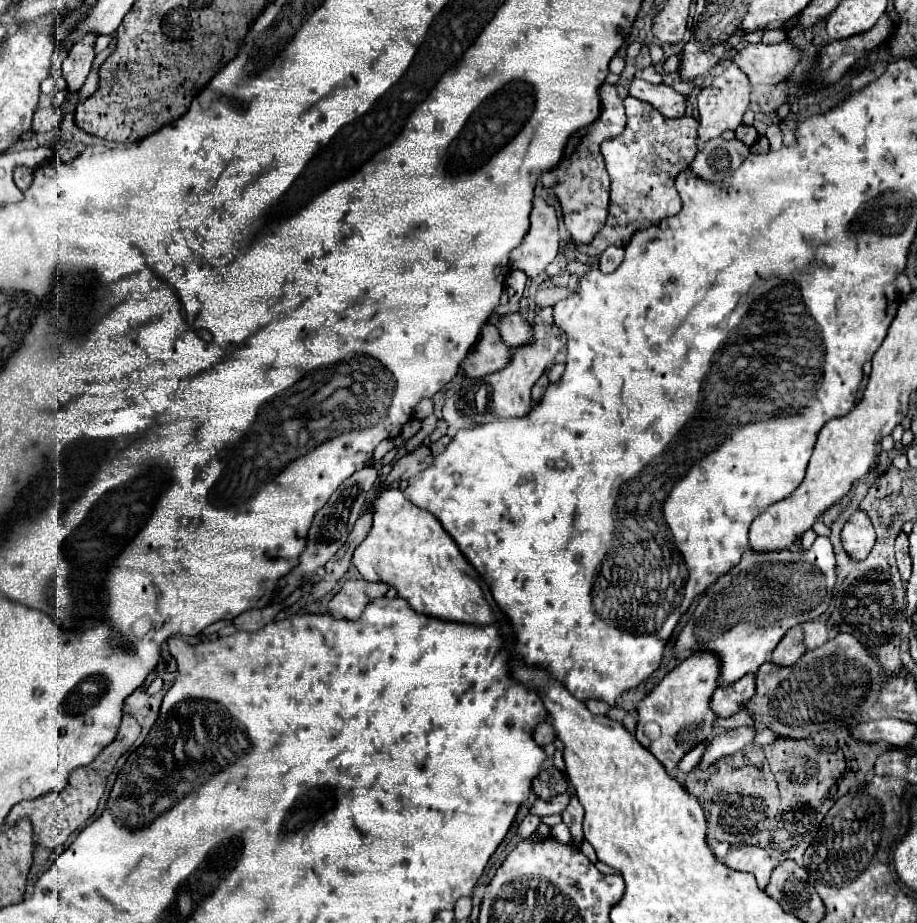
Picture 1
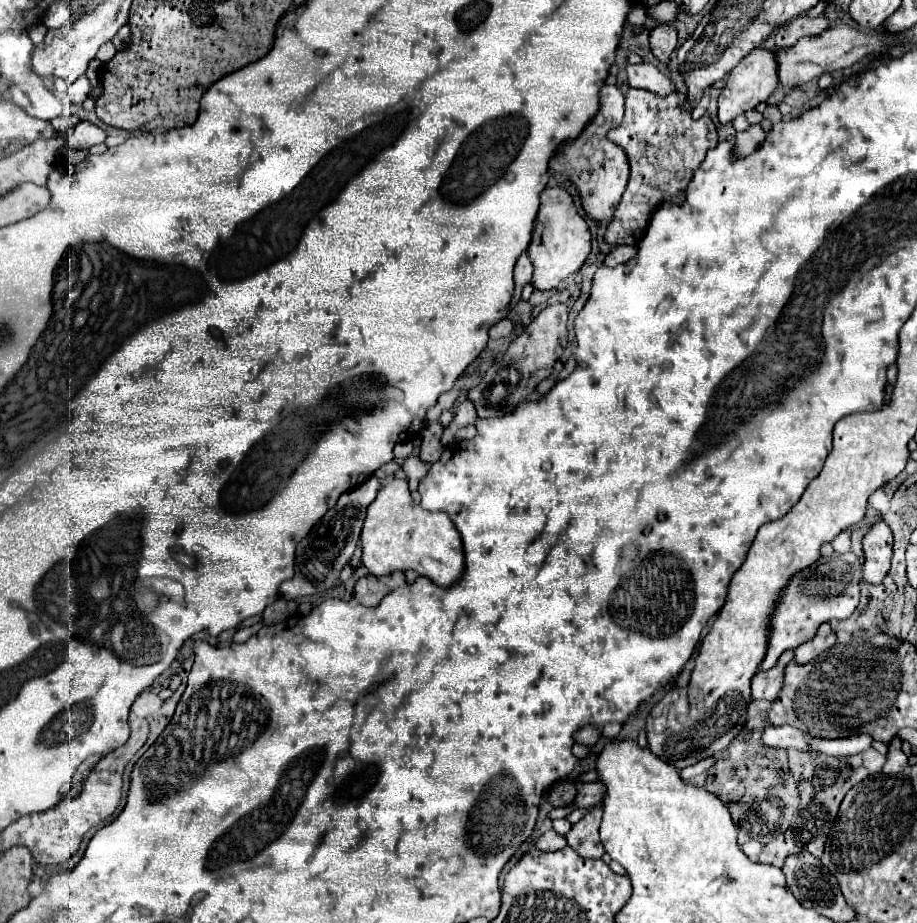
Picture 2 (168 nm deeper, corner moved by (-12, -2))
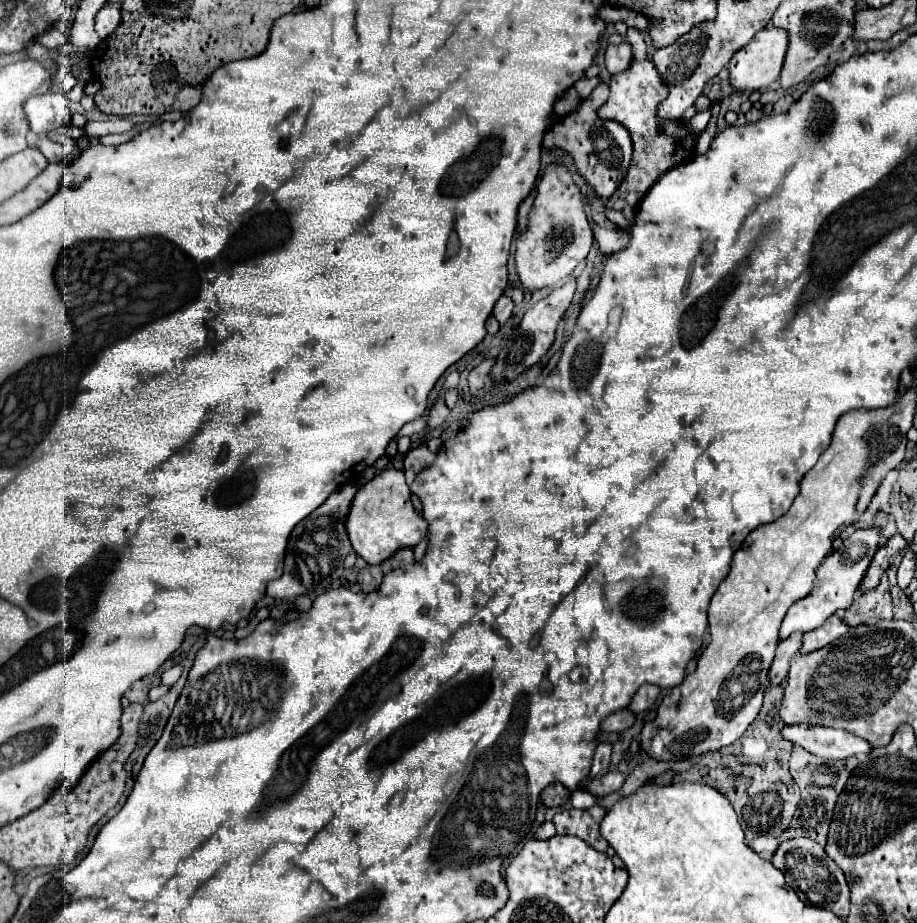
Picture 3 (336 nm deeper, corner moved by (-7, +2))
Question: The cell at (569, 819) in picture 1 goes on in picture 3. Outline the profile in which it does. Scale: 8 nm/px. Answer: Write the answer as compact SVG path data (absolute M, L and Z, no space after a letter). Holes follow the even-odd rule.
M595 805L585 811L567 809L567 811L557 813L553 817L553 823L555 823L559 835L575 835L575 837L581 837L583 841L587 841L593 849L607 851L609 843L599 833L599 825L601 825L605 813L607 811L601 805Z

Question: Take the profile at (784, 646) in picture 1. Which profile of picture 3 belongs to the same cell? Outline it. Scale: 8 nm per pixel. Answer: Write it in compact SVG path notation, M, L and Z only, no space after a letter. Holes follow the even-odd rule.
M837 615L829 617L829 621L825 621L825 625L821 625L819 629L813 629L809 633L803 635L803 647L801 647L801 653L811 653L811 651L817 651L829 643L833 643L835 639L839 639L841 635L845 635L849 631L849 625L839 619Z

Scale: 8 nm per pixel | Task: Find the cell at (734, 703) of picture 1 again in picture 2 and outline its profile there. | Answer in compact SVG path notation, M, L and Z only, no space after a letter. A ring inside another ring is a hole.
M786 651L772 669L768 669L766 673L756 673L752 677L752 683L750 683L750 697L752 697L752 701L758 701L758 699L774 701L774 697L782 689L784 667L792 661L792 657L794 657L794 651Z

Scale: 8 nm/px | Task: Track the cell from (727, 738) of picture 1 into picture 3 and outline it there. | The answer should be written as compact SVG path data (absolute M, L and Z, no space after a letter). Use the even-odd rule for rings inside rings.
M787 725L783 729L783 737L787 737L791 743L801 745L809 753L817 755L819 759L847 759L857 753L869 753L869 743L849 731L843 729L831 729L821 725Z

